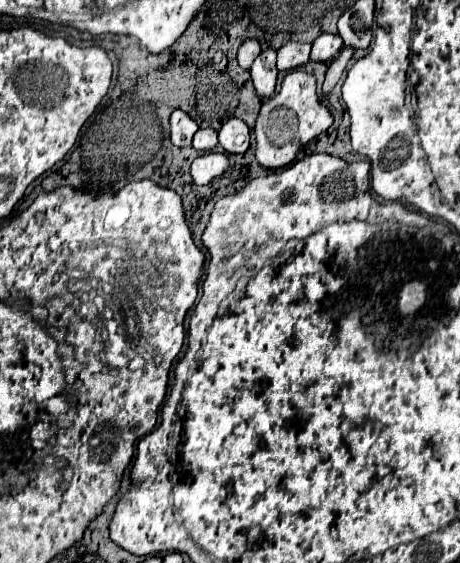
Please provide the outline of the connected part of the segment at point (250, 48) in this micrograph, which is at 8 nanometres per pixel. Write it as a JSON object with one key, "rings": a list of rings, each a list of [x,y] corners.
{"rings":[[[250,38],[250,40],[246,40],[246,42],[240,46],[240,50],[238,50],[238,64],[240,64],[244,70],[248,70],[258,54],[260,54],[260,44],[258,44],[258,40]]]}

